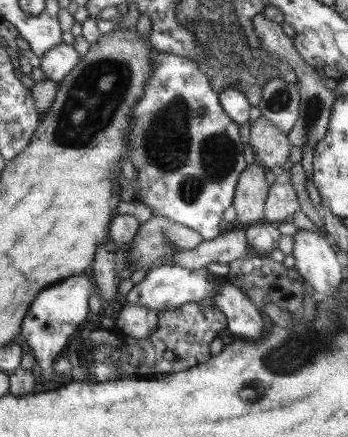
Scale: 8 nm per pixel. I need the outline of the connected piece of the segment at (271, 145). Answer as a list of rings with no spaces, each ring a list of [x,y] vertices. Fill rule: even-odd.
[[[263,114],[250,125],[250,144],[256,160],[267,169],[285,165],[293,148],[288,134],[282,132]]]

